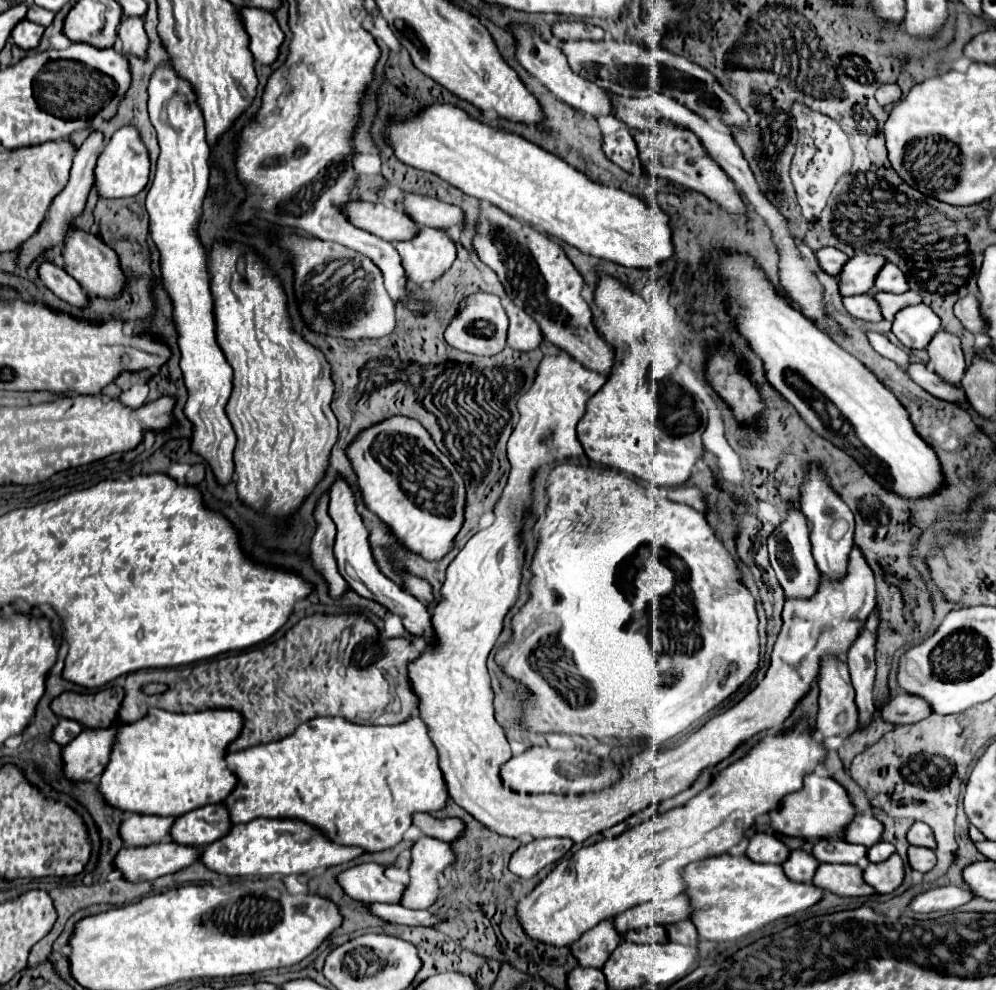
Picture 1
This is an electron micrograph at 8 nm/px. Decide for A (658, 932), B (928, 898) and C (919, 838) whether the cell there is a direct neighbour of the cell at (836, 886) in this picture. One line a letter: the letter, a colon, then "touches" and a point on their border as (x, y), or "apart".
A: apart
B: apart
C: apart

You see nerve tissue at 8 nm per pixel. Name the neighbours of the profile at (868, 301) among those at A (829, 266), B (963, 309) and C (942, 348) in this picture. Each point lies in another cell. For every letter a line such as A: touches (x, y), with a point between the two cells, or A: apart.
A: apart
B: apart
C: apart

